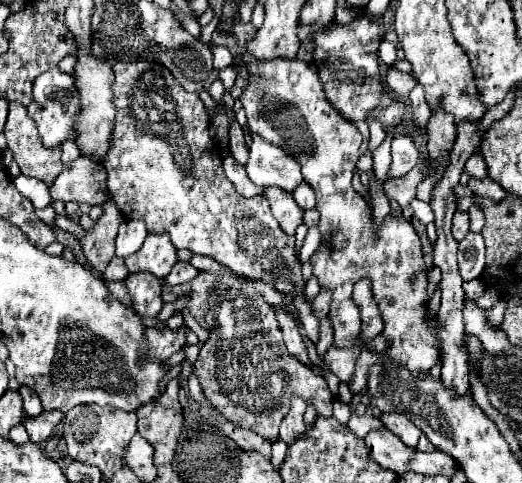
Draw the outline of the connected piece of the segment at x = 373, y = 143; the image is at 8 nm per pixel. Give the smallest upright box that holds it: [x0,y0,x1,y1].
[367,119,387,151]

